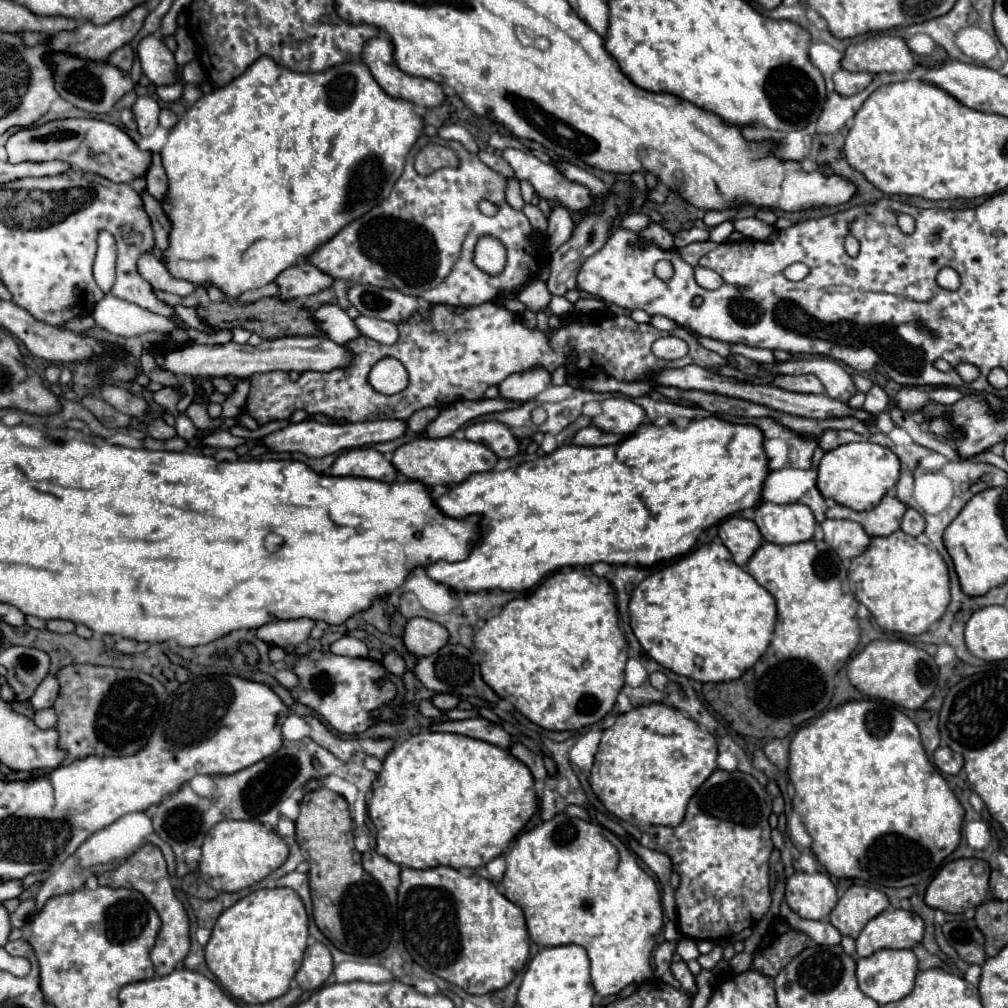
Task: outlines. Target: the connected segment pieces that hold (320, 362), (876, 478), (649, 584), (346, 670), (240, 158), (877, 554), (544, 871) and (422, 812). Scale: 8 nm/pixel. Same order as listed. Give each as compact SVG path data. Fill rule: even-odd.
M286 336L278 340L266 340L258 346L250 344L216 344L216 346L202 346L202 344L188 344L180 350L172 350L164 356L162 370L168 370L176 376L192 376L192 378L210 378L210 376L236 376L236 378L250 378L252 374L258 372L272 372L272 370L282 370L282 372L306 372L306 370L320 370L328 372L332 368L342 368L348 366L352 360L350 352L324 338L324 336Z
M868 440L842 444L824 454L818 466L818 490L824 498L832 498L842 506L856 512L866 512L880 504L880 500L898 484L900 480L900 460L898 456L880 444Z
M714 542L644 578L628 610L630 626L648 656L698 682L728 682L750 670L766 652L776 622L772 594L734 564L724 544Z
M312 652L310 656L300 656L294 666L300 684L292 690L292 696L302 704L314 708L320 716L324 716L338 732L344 734L358 734L368 730L374 722L370 720L368 712L374 708L384 706L396 694L394 684L384 682L376 684L376 680L384 678L386 668L380 662L368 658L350 658L350 656L336 656L336 654L322 654Z
M260 56L246 72L238 78L234 78L224 88L218 88L210 94L200 96L194 106L178 120L178 124L170 130L168 142L162 148L162 164L168 174L168 196L166 202L162 202L164 212L168 214L172 222L172 234L170 234L170 248L164 250L164 256L168 260L166 268L172 276L184 278L200 286L204 280L216 284L220 290L224 290L228 296L238 296L246 290L262 288L288 266L294 266L298 260L304 260L308 254L312 254L320 244L330 240L338 230L342 230L352 220L360 218L368 210L372 210L376 204L386 200L392 186L396 184L398 176L404 170L404 158L416 144L416 140L422 136L424 120L414 112L414 104L408 100L392 98L388 96L380 84L370 74L370 68L364 62L346 62L338 64L334 68L328 68L324 72L290 72L288 68L282 68L276 64L270 56Z
M902 530L884 538L872 538L870 546L850 560L848 580L856 598L884 630L908 636L926 632L940 620L950 602L948 568L942 556Z
M558 814L514 840L512 848L506 852L502 884L506 898L520 904L532 942L542 946L578 944L588 952L592 962L592 986L600 996L614 996L632 982L642 984L652 980L650 954L656 946L654 934L660 934L664 924L660 894L636 856L610 831L580 818ZM596 884L604 890L594 890Z
M422 732L410 736L384 758L376 788L368 800L368 816L376 828L376 852L406 868L478 868L500 856L538 812L532 772L508 750L462 734Z

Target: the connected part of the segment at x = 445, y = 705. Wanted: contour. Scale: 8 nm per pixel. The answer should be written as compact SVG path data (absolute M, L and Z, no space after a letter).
M434 694L432 696L432 704L440 710L452 710L458 706L458 702L460 702L460 698L452 696L452 694Z

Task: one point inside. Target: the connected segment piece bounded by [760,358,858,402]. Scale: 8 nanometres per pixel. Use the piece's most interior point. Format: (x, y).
(837, 382)

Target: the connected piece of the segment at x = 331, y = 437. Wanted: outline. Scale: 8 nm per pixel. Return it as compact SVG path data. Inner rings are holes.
M306 420L298 424L288 424L286 428L272 432L260 440L262 446L266 446L272 452L302 452L312 458L322 458L328 454L334 454L338 450L346 448L360 448L368 444L378 444L378 442L388 442L394 438L400 438L408 430L406 420L376 420L376 422L356 422L356 424L320 424L316 420Z

